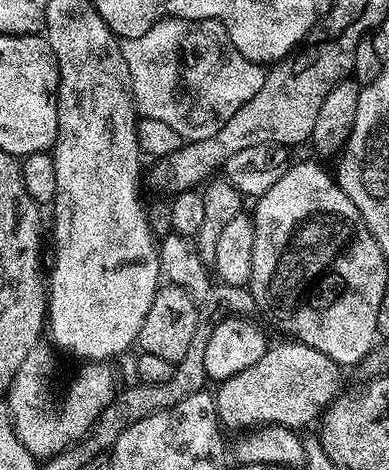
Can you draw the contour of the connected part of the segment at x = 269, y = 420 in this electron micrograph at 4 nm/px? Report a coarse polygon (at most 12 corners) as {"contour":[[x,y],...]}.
{"contour":[[269,345],[215,387],[225,427],[304,428],[341,393],[339,364]]}

